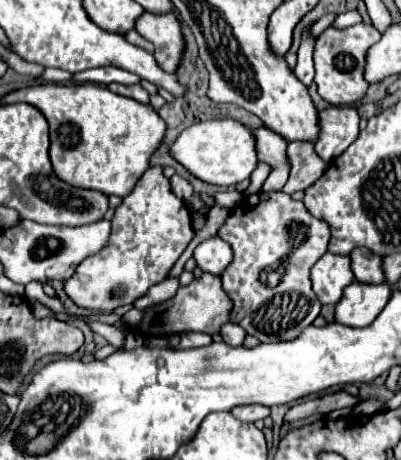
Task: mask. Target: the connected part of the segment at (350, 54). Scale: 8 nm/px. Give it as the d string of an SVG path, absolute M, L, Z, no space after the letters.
M367 23L351 25L345 29L325 29L315 45L315 83L319 95L333 105L349 105L365 97L369 83L363 81L363 67L367 63L367 51L381 39L381 33Z

